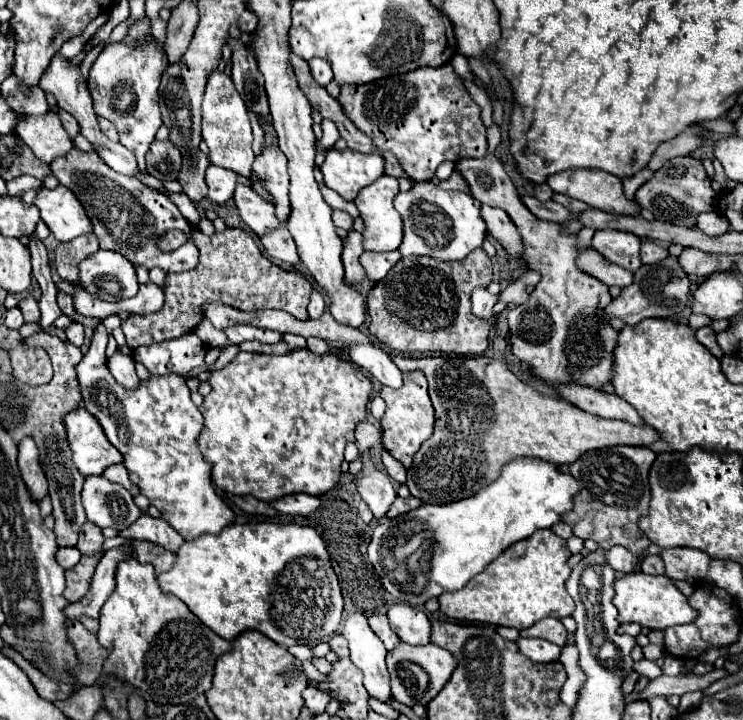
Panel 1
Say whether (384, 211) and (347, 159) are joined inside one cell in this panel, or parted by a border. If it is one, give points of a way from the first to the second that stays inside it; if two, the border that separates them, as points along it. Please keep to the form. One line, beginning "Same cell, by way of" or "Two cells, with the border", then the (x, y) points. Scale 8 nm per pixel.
Two cells, with the border (354, 202), (363, 187), (371, 185), (371, 183), (377, 181), (384, 174)

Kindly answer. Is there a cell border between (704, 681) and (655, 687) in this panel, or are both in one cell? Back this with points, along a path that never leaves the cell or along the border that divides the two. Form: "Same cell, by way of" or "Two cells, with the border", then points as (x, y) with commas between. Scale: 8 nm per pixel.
Same cell, by way of (679, 683)

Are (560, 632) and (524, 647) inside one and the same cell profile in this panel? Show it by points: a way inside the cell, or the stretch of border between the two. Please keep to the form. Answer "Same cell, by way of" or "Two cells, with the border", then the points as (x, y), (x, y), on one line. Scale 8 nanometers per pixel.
Two cells, with the border (520, 636), (526, 638), (541, 638), (545, 641), (550, 641), (551, 643), (554, 643), (555, 645), (558, 645), (561, 648)

